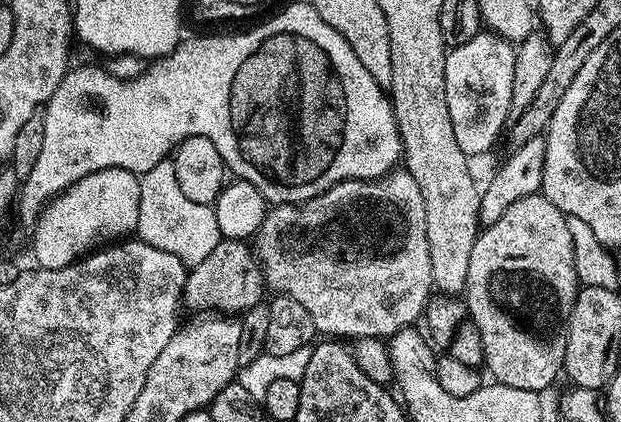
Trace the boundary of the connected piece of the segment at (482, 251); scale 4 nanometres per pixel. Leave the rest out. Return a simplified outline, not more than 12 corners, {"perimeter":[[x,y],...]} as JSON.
{"perimeter":[[544,195],[485,225],[464,299],[493,379],[545,393],[578,297]]}

